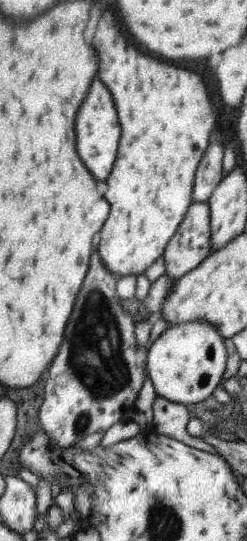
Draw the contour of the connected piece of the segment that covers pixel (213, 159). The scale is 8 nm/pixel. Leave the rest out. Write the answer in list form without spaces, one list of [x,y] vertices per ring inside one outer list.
[[[219,143],[208,145],[204,154],[199,160],[196,173],[194,174],[193,186],[191,191],[192,202],[207,203],[210,194],[220,182],[222,175],[221,158],[223,148]]]

